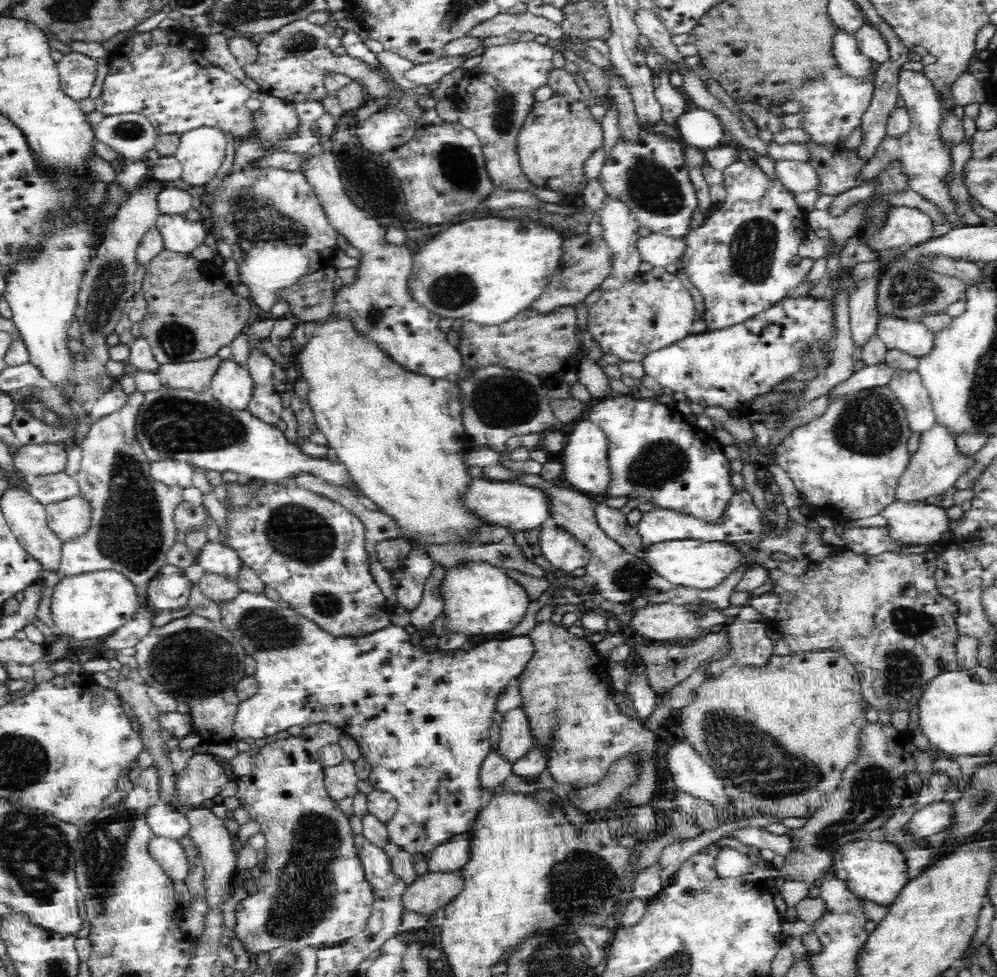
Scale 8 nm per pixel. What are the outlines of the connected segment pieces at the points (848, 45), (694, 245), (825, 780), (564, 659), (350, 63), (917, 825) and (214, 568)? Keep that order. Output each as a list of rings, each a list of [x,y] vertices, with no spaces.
[[[838,28],[836,36],[832,38],[832,48],[836,62],[844,73],[858,79],[875,80],[876,73],[872,71],[872,61],[861,53],[855,36]]]
[[[738,151],[736,162],[723,170],[723,184],[727,195],[724,202],[710,212],[703,225],[694,228],[684,237],[686,250],[681,264],[688,283],[694,284],[704,299],[707,328],[722,330],[734,326],[776,306],[790,294],[792,288],[802,284],[814,264],[812,258],[802,258],[798,246],[809,230],[807,212],[796,203],[794,193],[786,189],[778,177],[774,179],[762,171],[756,160],[743,151]]]
[[[816,650],[808,652],[791,652],[787,656],[772,655],[764,666],[739,666],[733,663],[730,667],[725,667],[718,675],[706,678],[696,690],[693,691],[693,702],[684,706],[678,712],[680,729],[684,734],[684,739],[699,752],[699,755],[709,764],[720,778],[724,785],[724,792],[731,798],[731,806],[735,814],[752,814],[752,812],[762,812],[762,814],[778,814],[776,818],[788,818],[796,814],[796,818],[810,818],[814,812],[820,810],[820,804],[826,794],[836,790],[842,774],[848,764],[856,758],[857,747],[860,746],[860,730],[866,724],[866,707],[864,701],[859,674],[855,671],[853,664],[841,653],[834,650]]]
[[[551,620],[540,622],[526,635],[532,639],[533,655],[524,668],[524,672],[517,677],[517,682],[522,695],[522,706],[526,713],[530,732],[535,746],[544,746],[547,751],[546,770],[551,777],[565,787],[581,789],[592,784],[598,784],[606,772],[610,770],[612,762],[635,754],[639,756],[639,774],[633,785],[629,784],[621,792],[622,802],[628,802],[631,806],[646,805],[656,792],[656,780],[658,770],[656,769],[656,734],[654,731],[646,730],[636,718],[622,714],[618,704],[613,698],[613,689],[609,677],[607,658],[603,658],[596,651],[589,635],[577,637],[570,634],[563,624],[554,624]]]
[[[306,19],[289,22],[278,30],[260,37],[256,48],[258,58],[254,64],[246,65],[246,76],[254,80],[254,87],[262,88],[263,93],[282,98],[288,103],[298,106],[309,101],[323,103],[327,96],[326,74],[337,72],[344,74],[364,86],[370,100],[385,101],[393,92],[393,86],[383,80],[380,69],[372,69],[366,61],[348,54],[337,56],[328,47],[328,32],[322,25],[310,23]]]
[[[944,800],[924,805],[914,812],[906,827],[914,837],[921,839],[932,836],[936,832],[944,832],[952,822],[952,803]]]
[[[220,539],[207,540],[200,549],[198,564],[206,574],[220,574],[237,580],[244,566],[239,558],[237,550],[222,544]]]

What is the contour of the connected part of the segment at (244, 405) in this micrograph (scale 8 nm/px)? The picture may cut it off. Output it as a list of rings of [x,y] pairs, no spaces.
[[[232,358],[220,364],[210,382],[213,397],[232,410],[247,410],[253,388],[254,381],[247,368],[232,361]]]

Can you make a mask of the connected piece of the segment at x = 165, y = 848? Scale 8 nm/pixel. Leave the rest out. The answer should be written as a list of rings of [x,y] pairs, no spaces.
[[[153,836],[149,841],[148,853],[150,854],[150,857],[166,871],[166,874],[172,879],[172,882],[176,883],[177,886],[182,886],[182,881],[189,873],[189,866],[186,853],[179,841],[174,841],[170,838],[162,838],[161,841],[159,841],[156,836]]]

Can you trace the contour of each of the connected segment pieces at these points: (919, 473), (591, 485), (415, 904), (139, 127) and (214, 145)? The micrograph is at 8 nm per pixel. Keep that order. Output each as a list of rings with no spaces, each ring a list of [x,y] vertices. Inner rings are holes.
[[[936,420],[928,430],[921,432],[919,447],[913,455],[910,454],[908,466],[899,478],[895,498],[927,499],[935,494],[946,493],[972,465],[975,465],[973,454],[963,454],[963,451],[958,450],[954,434]]]
[[[582,418],[575,421],[572,432],[566,436],[568,441],[562,456],[564,478],[572,488],[580,493],[585,493],[593,499],[604,500],[608,496],[609,470],[608,470],[608,437],[600,427],[590,419]]]
[[[460,871],[428,872],[425,875],[419,875],[412,884],[407,886],[406,892],[402,894],[404,911],[414,911],[430,916],[438,908],[444,908],[456,894],[460,894],[461,888]]]
[[[139,113],[116,114],[106,116],[100,124],[95,126],[95,138],[102,144],[106,144],[110,149],[120,154],[124,159],[132,161],[146,161],[148,152],[155,150],[158,142],[159,132],[156,128]]]
[[[197,127],[180,134],[175,158],[183,168],[181,183],[201,191],[225,160],[226,145],[224,133],[215,127]]]

